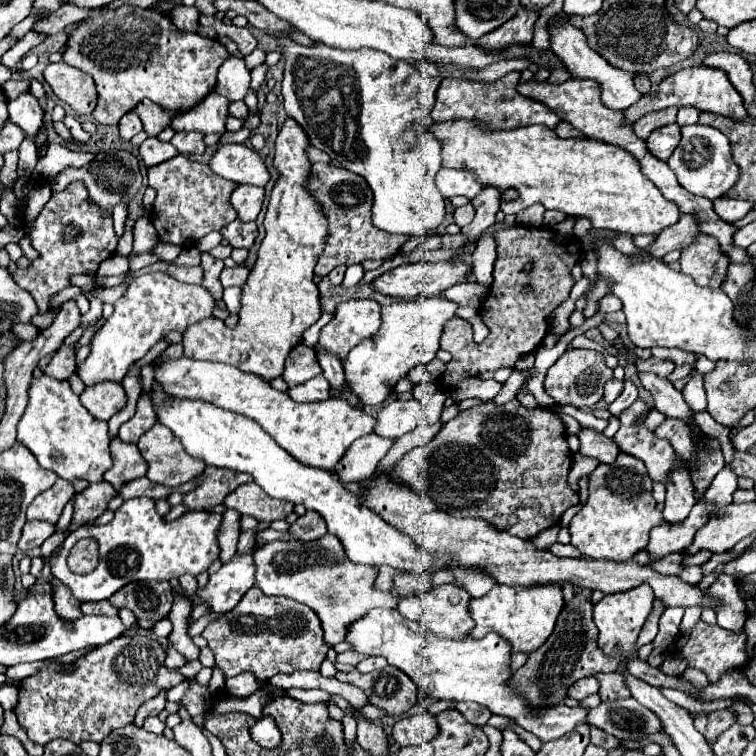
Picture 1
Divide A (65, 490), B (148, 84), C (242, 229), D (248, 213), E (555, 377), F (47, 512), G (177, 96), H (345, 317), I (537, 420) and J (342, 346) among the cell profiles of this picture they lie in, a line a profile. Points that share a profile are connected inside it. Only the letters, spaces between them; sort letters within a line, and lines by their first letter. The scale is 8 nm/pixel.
A F
B G
C
D
E
H J
I

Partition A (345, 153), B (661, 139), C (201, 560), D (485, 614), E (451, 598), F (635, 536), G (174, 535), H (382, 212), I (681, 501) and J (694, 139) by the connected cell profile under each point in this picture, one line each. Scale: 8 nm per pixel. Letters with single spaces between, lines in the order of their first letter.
A H
B
C G
D
E
F
I
J

